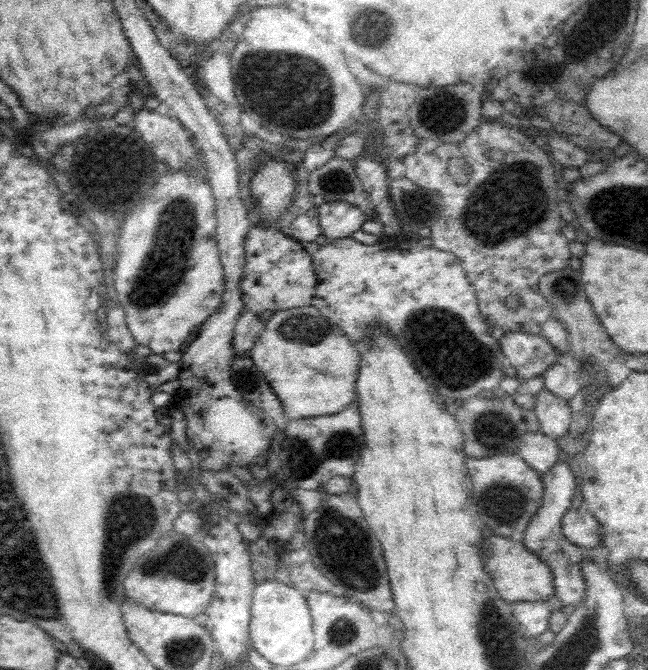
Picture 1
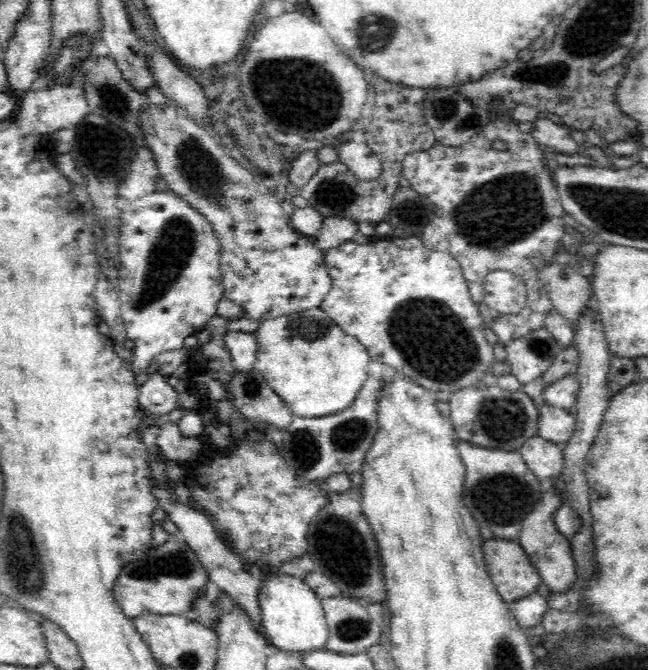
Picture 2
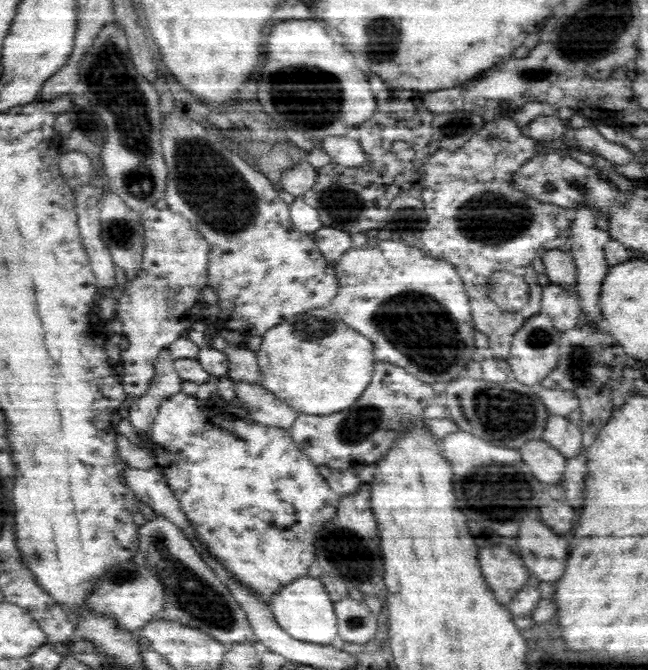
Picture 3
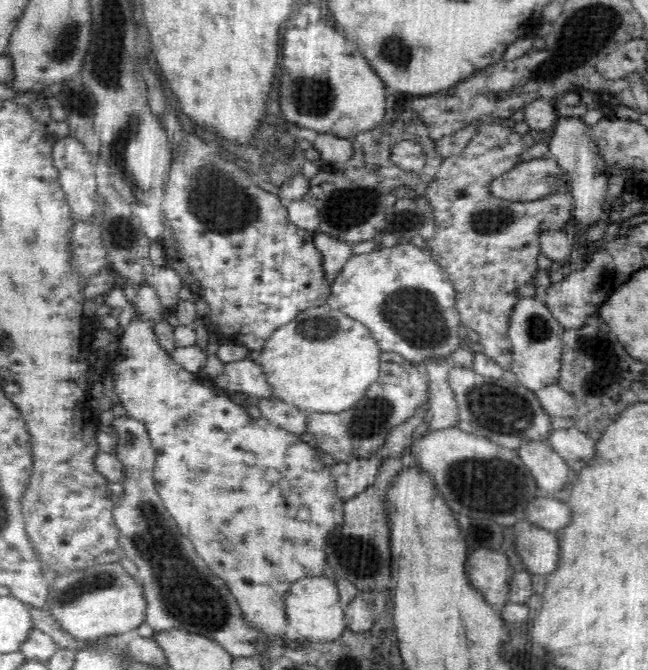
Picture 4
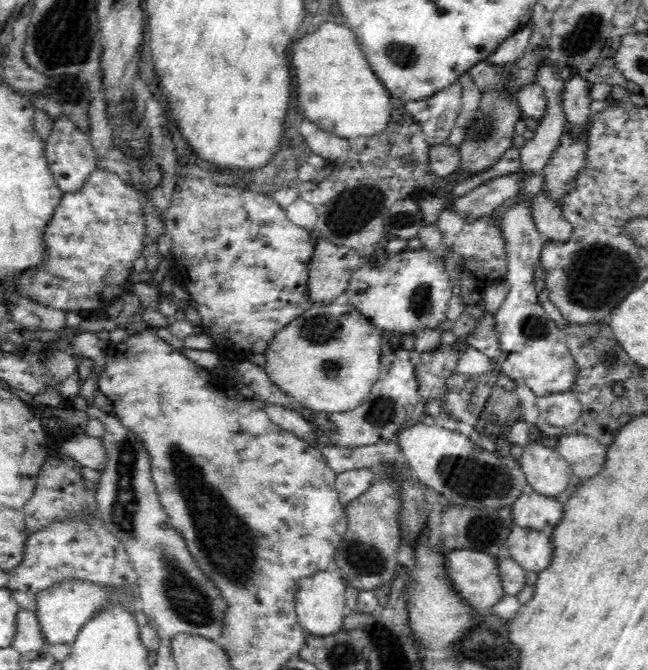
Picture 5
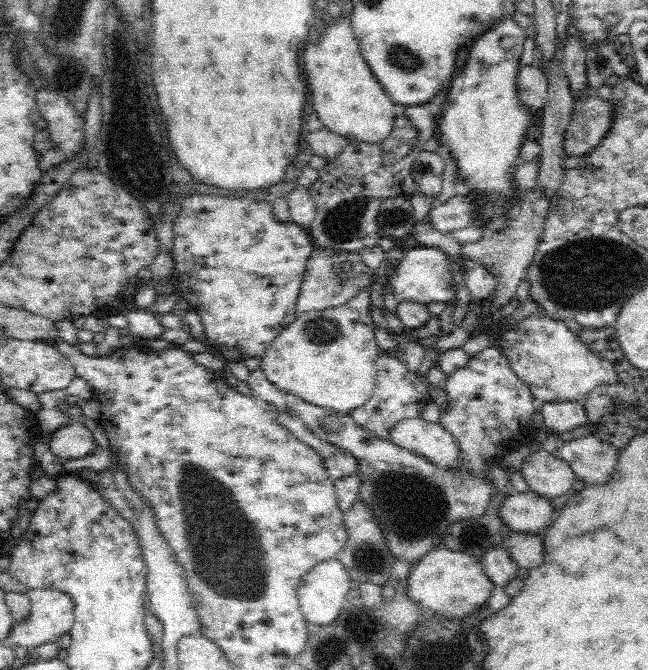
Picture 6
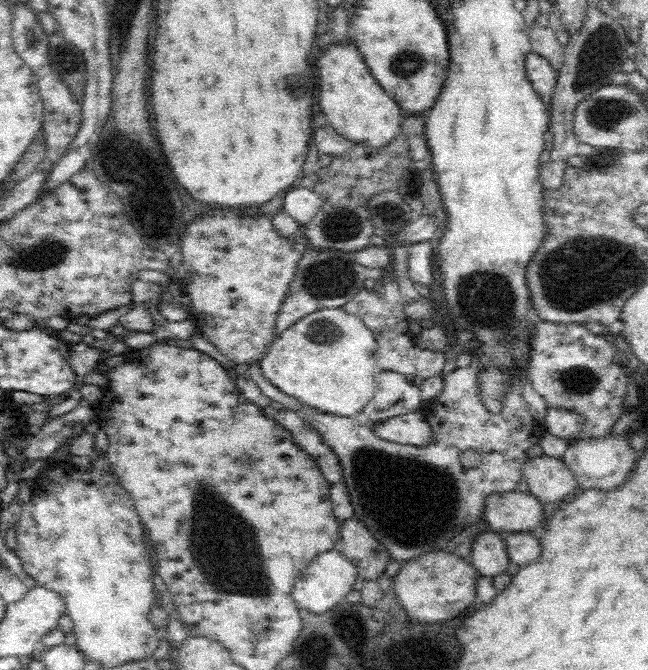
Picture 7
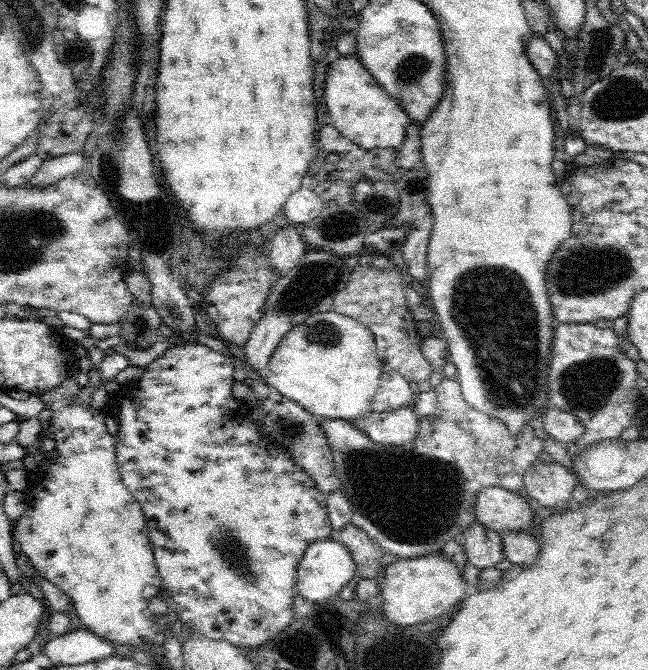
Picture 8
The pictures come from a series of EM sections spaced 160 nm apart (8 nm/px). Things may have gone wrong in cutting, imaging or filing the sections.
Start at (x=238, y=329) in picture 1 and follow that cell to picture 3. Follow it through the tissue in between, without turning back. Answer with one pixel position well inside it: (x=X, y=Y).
(x=244, y=367)

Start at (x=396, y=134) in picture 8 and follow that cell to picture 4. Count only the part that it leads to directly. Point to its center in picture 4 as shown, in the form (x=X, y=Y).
(x=325, y=85)

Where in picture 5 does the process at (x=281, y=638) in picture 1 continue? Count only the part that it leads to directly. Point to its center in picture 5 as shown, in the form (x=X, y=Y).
(x=320, y=602)

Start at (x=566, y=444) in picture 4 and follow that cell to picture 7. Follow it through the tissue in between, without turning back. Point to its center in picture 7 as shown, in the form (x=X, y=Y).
(x=603, y=463)

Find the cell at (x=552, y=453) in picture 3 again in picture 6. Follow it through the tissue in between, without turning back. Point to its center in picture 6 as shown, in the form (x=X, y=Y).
(x=546, y=475)

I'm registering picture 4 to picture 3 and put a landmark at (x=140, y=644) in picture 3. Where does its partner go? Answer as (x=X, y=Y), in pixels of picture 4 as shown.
(x=140, y=644)

